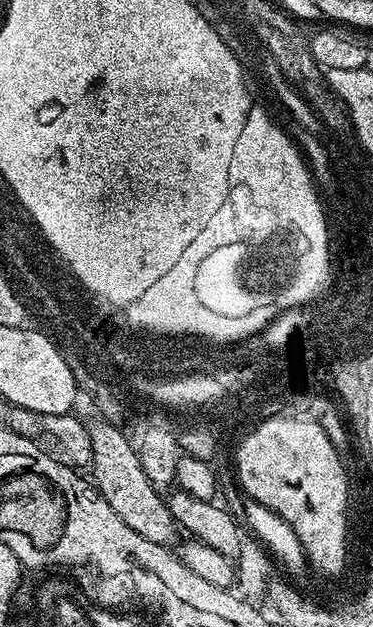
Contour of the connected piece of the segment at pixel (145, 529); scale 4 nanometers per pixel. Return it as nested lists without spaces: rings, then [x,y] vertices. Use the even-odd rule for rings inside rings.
[[[101,425],[93,430],[90,442],[93,453],[92,481],[103,496],[103,500],[107,500],[107,504],[115,512],[115,516],[119,516],[119,520],[123,520],[127,528],[139,532],[139,536],[147,536],[147,540],[162,544],[172,543],[172,538],[179,534],[179,527],[171,516],[166,499],[160,498],[162,495],[159,490],[149,482],[143,472],[131,438],[121,438],[119,434],[114,433],[114,430]]]

